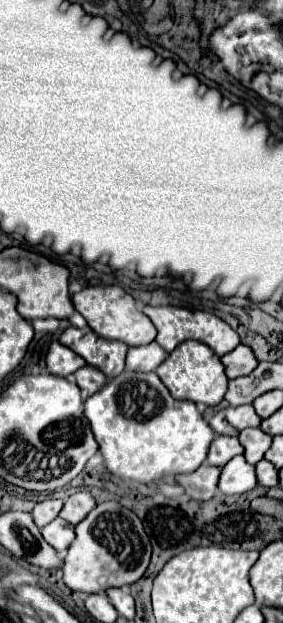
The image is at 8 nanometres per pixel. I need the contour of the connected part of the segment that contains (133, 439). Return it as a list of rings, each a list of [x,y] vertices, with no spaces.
[[[123,371],[85,401],[85,417],[99,443],[105,467],[121,479],[139,483],[195,471],[205,461],[215,437],[195,403],[173,399],[157,373]]]

